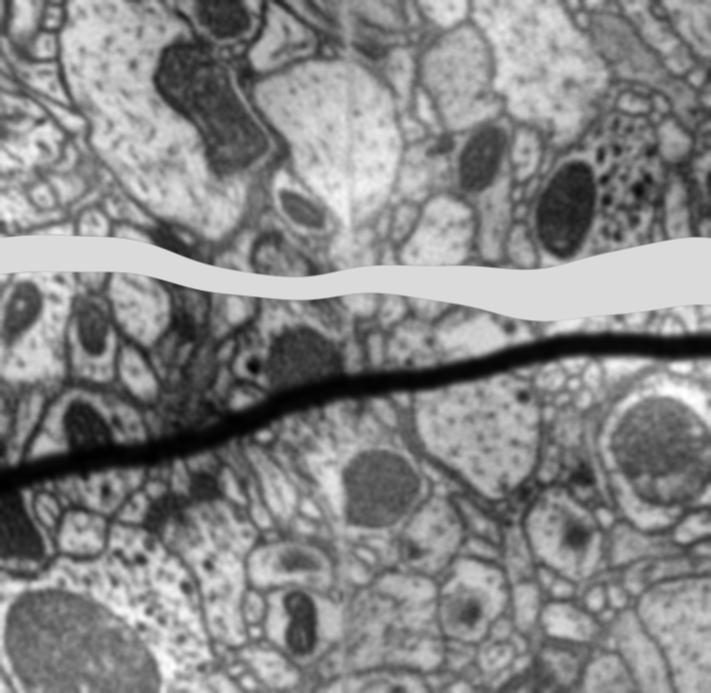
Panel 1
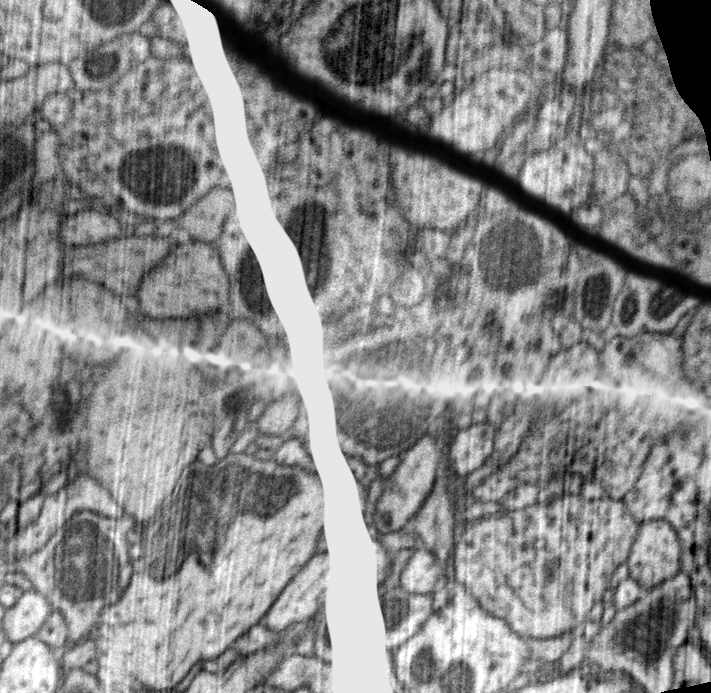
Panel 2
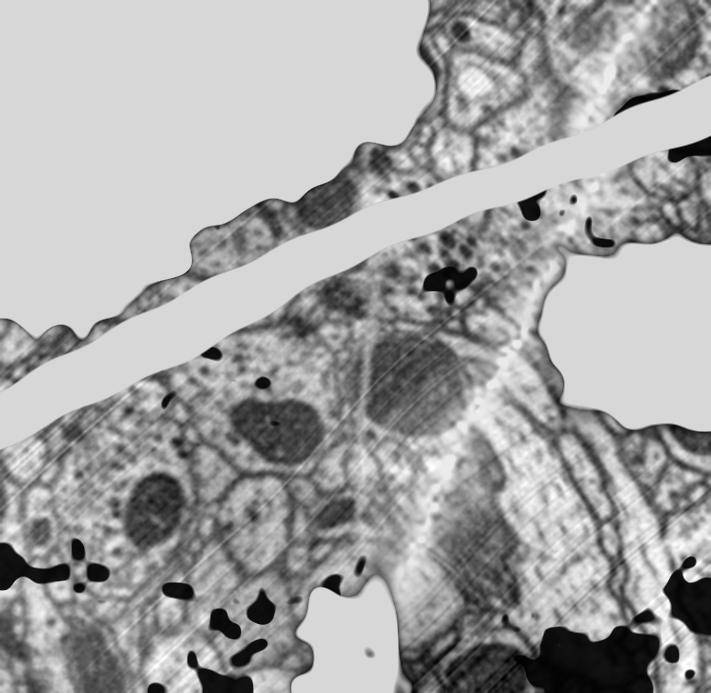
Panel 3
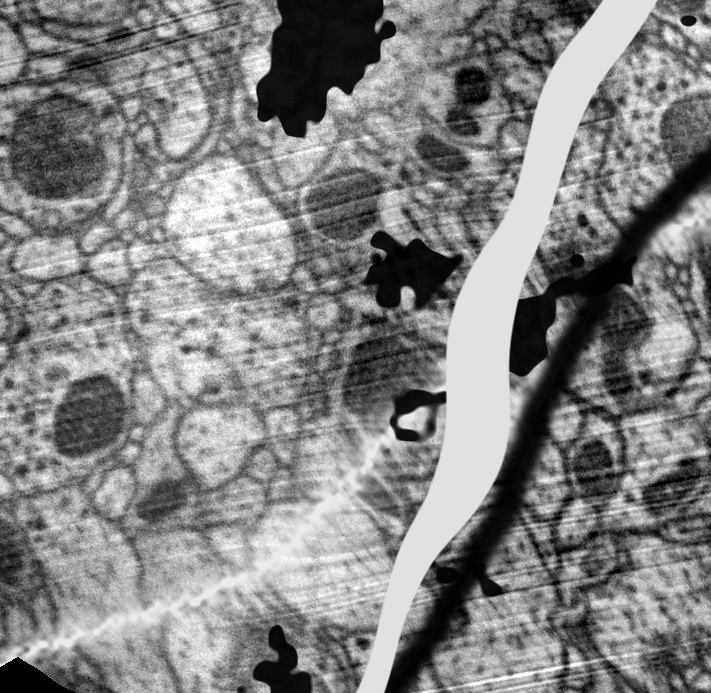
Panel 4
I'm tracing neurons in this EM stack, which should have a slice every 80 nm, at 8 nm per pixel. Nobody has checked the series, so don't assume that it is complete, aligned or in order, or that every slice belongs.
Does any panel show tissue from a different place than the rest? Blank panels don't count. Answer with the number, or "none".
none

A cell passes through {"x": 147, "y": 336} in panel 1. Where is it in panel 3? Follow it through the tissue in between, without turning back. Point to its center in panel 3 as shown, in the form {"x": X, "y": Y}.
{"x": 586, "y": 475}

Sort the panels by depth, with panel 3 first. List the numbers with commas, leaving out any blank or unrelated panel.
3, 2, 4, 1

